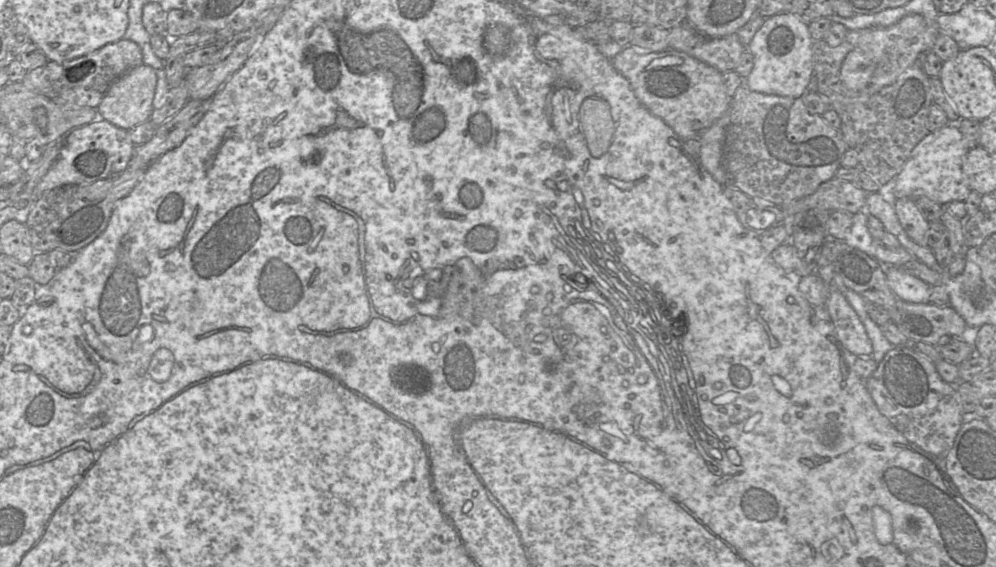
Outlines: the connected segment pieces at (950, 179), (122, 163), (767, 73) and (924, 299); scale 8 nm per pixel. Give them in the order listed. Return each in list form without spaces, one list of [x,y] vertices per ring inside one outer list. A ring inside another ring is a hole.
[[[951,123],[929,132],[912,150],[903,169],[896,176],[896,197],[925,197],[939,205],[953,201],[964,202],[971,192],[962,173],[962,161],[966,151],[956,124]]]
[[[95,120],[75,128],[62,139],[59,155],[34,188],[33,197],[59,186],[89,184],[119,175],[127,169],[134,148],[129,131],[106,120]]]
[[[783,12],[766,18],[753,36],[747,47],[754,58],[753,68],[744,79],[742,85],[750,90],[767,95],[778,95],[792,98],[802,98],[808,91],[808,85],[813,75],[812,46],[807,24],[790,12]]]
[[[886,266],[886,279],[891,290],[903,301],[911,303],[929,303],[930,285],[911,276],[899,267]]]

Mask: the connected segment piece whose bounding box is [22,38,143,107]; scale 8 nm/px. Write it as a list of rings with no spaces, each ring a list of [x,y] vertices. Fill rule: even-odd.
[[[122,38],[84,56],[66,62],[49,61],[28,71],[22,84],[63,106],[97,107],[110,86],[130,69],[141,65],[142,51],[135,42]]]

